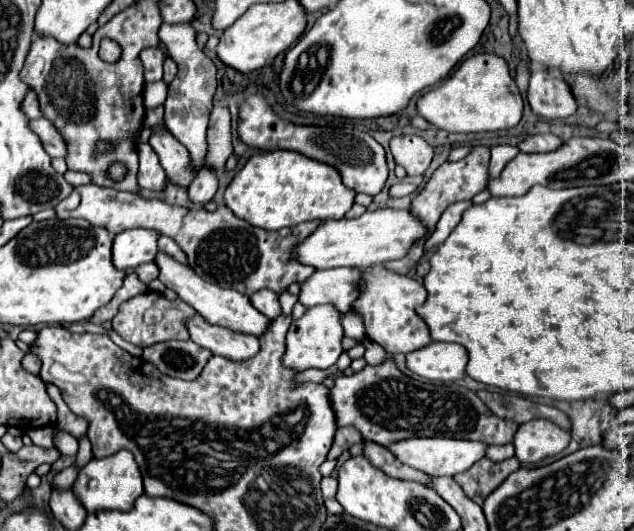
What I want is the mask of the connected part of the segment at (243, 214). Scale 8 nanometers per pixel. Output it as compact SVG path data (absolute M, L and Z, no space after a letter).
M265 151L257 153L247 159L241 171L235 173L233 181L225 189L225 205L243 221L249 221L253 227L261 229L283 229L283 227L293 227L305 221L315 221L315 219L341 219L353 205L355 193L347 189L341 183L341 175L325 163L311 161L305 155L293 153L293 151Z

